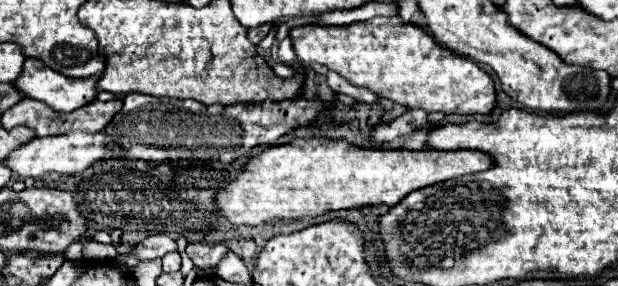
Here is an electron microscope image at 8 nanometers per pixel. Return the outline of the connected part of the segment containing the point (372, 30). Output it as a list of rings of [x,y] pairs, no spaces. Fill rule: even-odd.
[[[374,17],[368,23],[354,23],[346,27],[292,27],[290,37],[294,43],[294,51],[298,59],[308,63],[322,63],[328,69],[340,73],[354,85],[362,85],[372,89],[376,95],[384,99],[392,99],[408,109],[424,109],[428,113],[460,113],[460,115],[490,115],[496,107],[496,89],[492,77],[480,69],[474,61],[452,55],[452,51],[444,49],[430,33],[426,33],[420,25],[406,23],[402,17]]]

